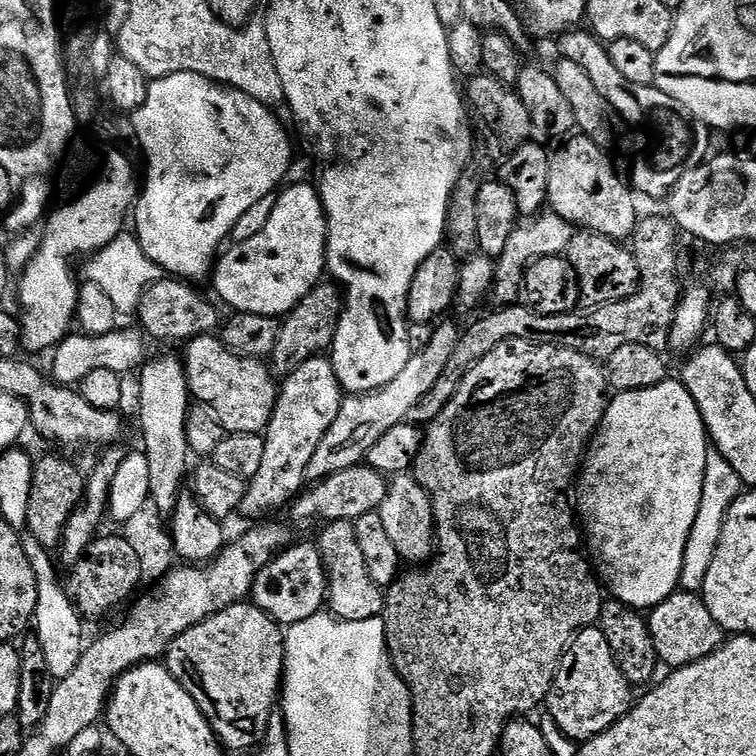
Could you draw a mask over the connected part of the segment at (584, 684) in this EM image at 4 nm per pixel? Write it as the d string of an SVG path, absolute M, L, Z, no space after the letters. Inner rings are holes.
M598 626L583 628L572 637L564 657L560 660L550 686L546 701L546 712L552 716L562 734L573 742L593 740L612 724L616 724L634 703L633 685L618 670L610 642Z

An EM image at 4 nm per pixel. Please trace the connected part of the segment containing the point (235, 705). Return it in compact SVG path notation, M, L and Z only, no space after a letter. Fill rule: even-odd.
M241 602L221 612L215 612L210 618L198 622L198 626L190 626L190 630L186 630L186 634L182 634L172 640L172 645L170 645L166 653L167 670L186 690L186 694L190 694L190 698L194 698L194 702L198 702L198 710L202 710L202 714L210 722L214 734L225 749L231 750L233 748L236 752L244 752L247 748L255 749L259 745L260 739L266 734L266 726L270 722L272 713L277 711L278 697L282 692L282 681L284 679L284 633L285 629L277 624L275 620L269 618L262 609L257 608L251 602Z

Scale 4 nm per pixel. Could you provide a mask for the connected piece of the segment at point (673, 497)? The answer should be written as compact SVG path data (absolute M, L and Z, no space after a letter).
M669 378L663 380L658 386L650 386L646 390L618 392L609 399L608 409L604 411L599 431L593 436L592 443L588 445L578 469L578 479L574 484L574 512L578 517L579 527L586 537L586 548L590 553L591 563L594 565L594 571L601 585L609 593L612 591L611 595L627 604L628 607L651 610L658 607L667 596L671 596L680 588L684 551L688 545L690 530L694 526L694 518L698 518L698 510L702 502L702 482L706 478L706 454L709 450L710 439L704 426L703 416L698 406L695 405L694 398L679 379Z

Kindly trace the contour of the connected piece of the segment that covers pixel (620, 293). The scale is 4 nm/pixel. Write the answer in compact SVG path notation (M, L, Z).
M587 230L577 231L568 247L566 259L572 273L576 275L580 304L585 309L601 308L630 298L640 286L641 272L631 247L619 240L611 240L609 236L600 236L597 232Z

